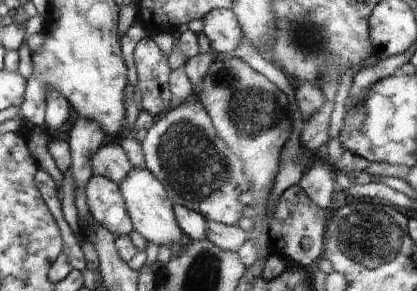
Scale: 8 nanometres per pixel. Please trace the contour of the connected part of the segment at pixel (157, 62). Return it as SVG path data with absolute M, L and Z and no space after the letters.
M151 38L140 40L134 49L138 88L142 92L142 108L155 117L168 110L172 95L169 89L168 58Z

